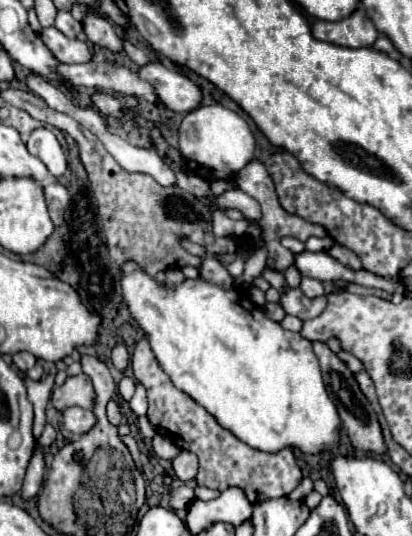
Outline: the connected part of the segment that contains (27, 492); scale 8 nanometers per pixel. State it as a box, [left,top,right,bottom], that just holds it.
[21,441,45,499]

